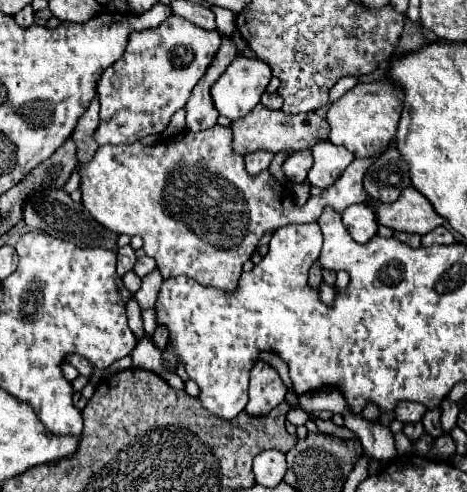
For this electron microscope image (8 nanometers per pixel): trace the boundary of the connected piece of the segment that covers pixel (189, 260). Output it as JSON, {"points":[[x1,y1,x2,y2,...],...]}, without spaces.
{"points":[[221,125,199,133,181,131,155,145,143,145,141,141,133,145,103,145,95,151,89,163,77,165,75,171,81,179,79,189,83,197,83,207,103,227,119,235,141,235,143,251,157,261,157,267,161,269,161,275,165,279,187,275,201,285,233,291,243,271,243,263,251,259,267,231,275,231,289,223,313,223,319,219,325,207,343,213,349,205,365,203,369,195,363,191,363,175,377,157,379,155,373,155,371,159,355,159,343,171,337,183,327,187,327,191,321,191,319,197,309,197,303,207,297,207,291,201,291,197,287,195,287,187,277,183,269,169,261,171,259,175,249,175,243,157,235,155,231,147,231,127]]}

